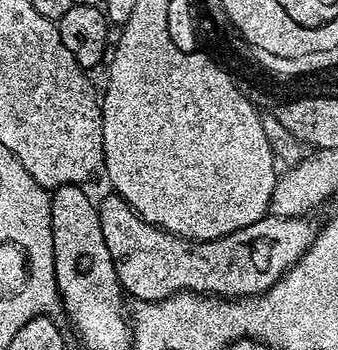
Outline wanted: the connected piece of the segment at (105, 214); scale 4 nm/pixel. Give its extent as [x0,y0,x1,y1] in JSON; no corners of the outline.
[98,196,317,303]

